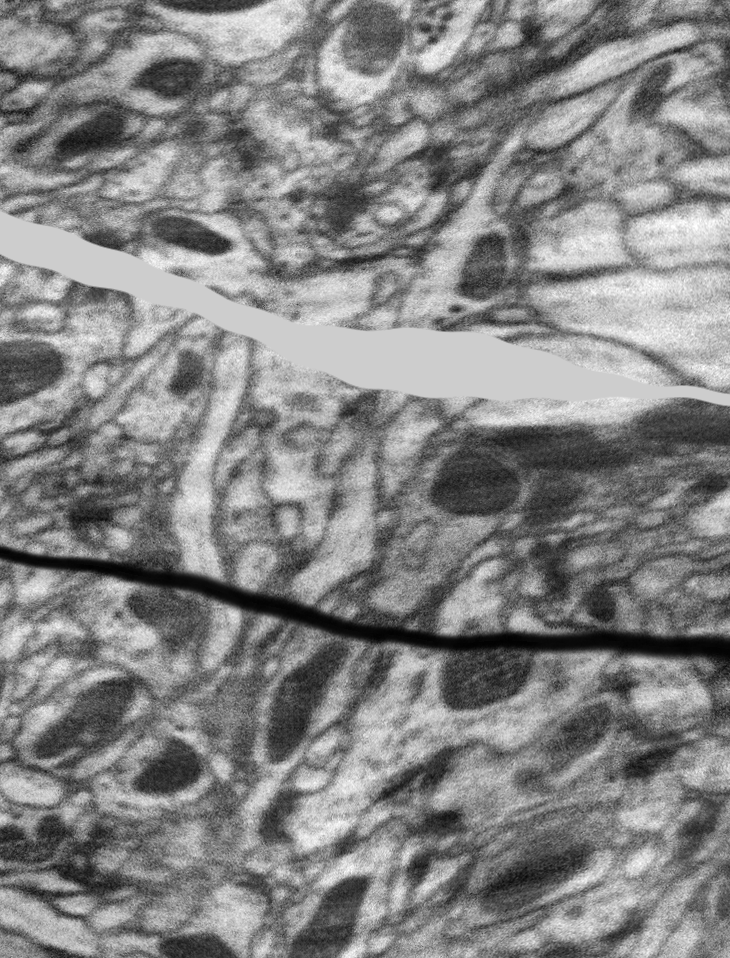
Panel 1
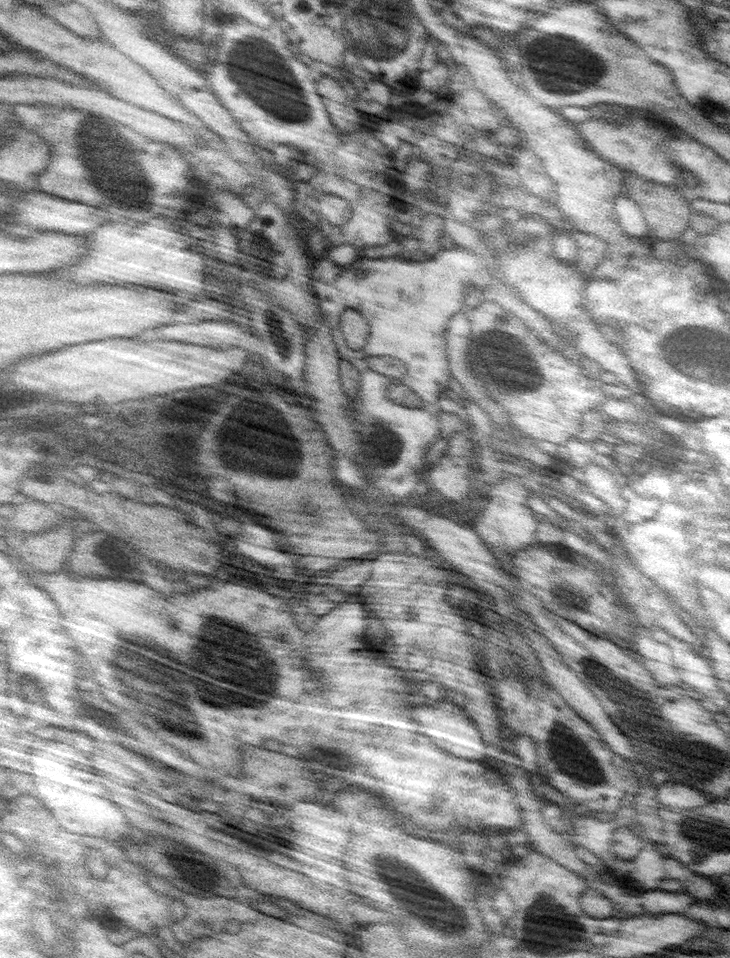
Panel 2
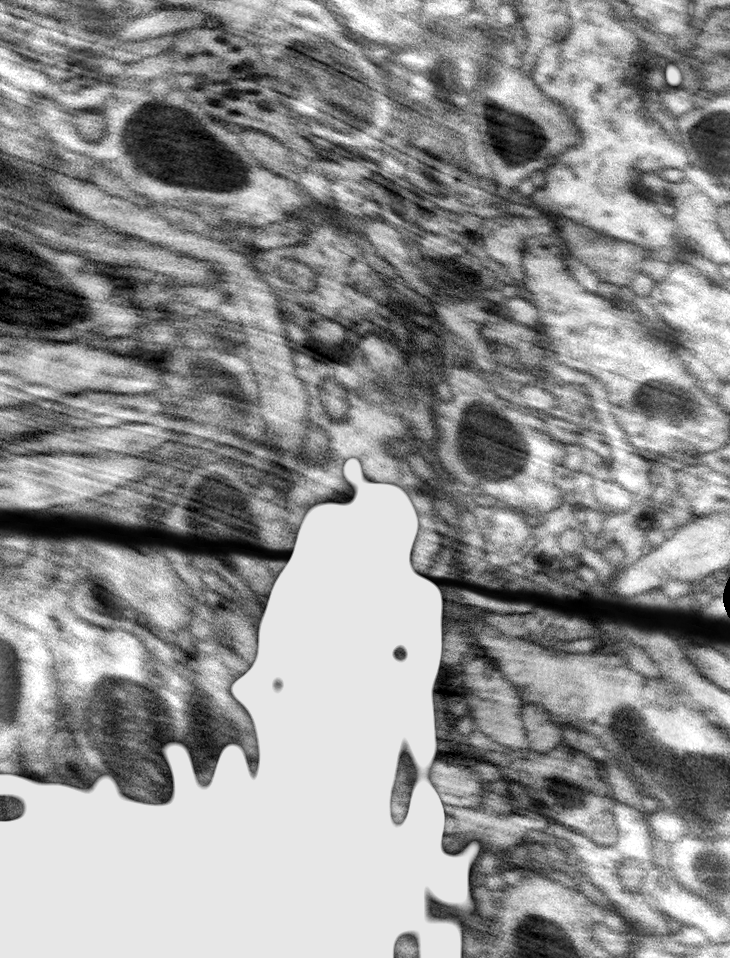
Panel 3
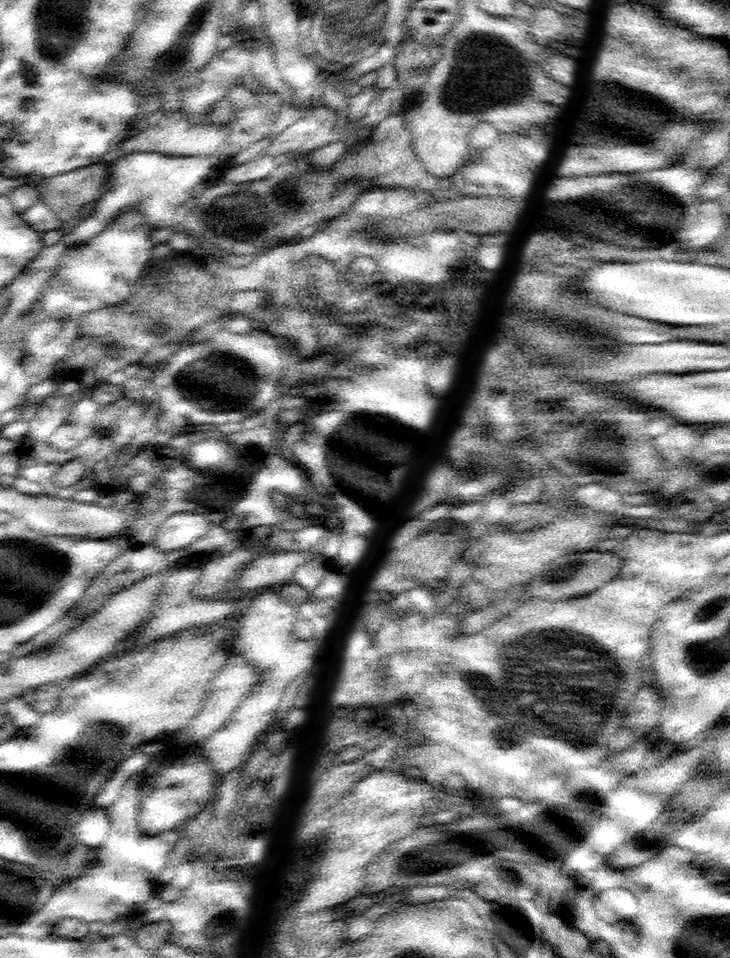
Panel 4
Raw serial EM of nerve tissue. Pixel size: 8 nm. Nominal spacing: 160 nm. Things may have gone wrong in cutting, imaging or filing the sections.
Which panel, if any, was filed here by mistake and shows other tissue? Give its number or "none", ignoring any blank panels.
none

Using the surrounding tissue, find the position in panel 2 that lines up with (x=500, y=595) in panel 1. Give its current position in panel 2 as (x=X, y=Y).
(x=223, y=567)

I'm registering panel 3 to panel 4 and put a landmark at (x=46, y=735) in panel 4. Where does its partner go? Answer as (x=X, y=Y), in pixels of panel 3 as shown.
(x=676, y=725)

